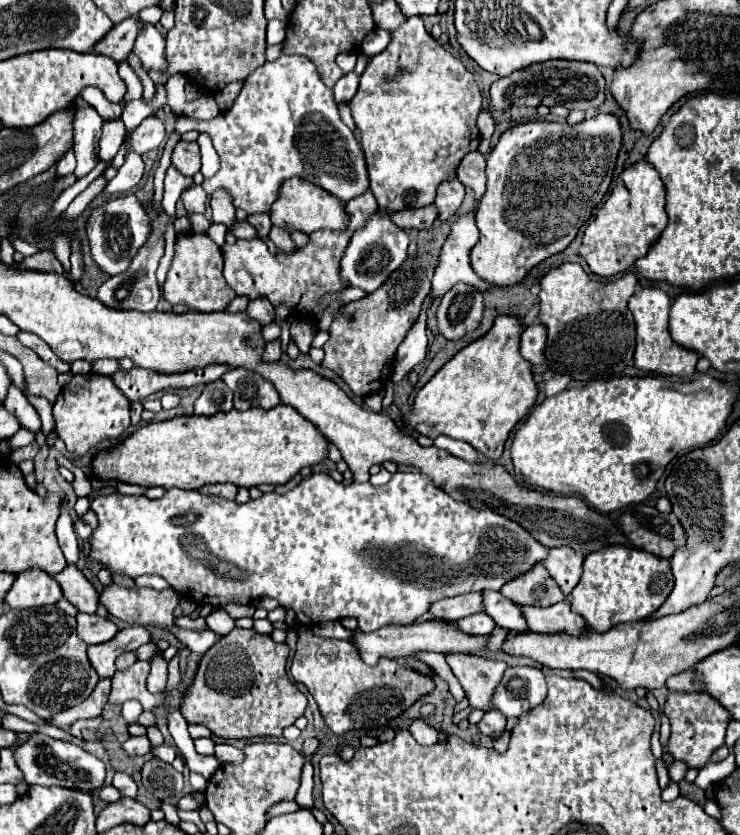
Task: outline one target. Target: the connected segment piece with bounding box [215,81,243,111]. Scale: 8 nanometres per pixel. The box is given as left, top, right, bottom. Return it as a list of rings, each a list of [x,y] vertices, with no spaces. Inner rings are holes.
[[[237,81],[228,84],[225,88],[218,92],[217,99],[215,100],[219,104],[220,110],[225,111],[232,107],[233,102],[238,96],[242,86],[243,81]]]

